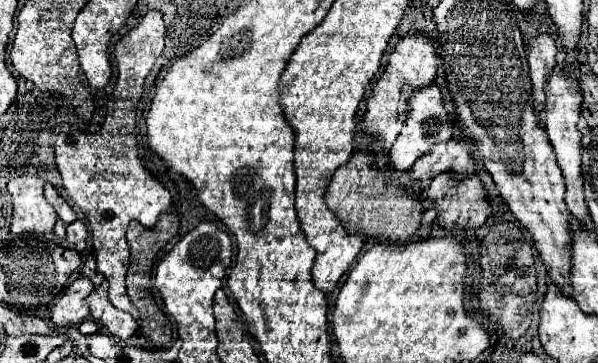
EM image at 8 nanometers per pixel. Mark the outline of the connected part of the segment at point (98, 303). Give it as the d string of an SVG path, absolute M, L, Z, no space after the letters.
M103 281L87 299L85 303L91 309L91 317L93 321L97 321L109 335L113 335L115 339L129 339L131 335L135 335L137 331L137 321L127 313L117 309L115 305L111 305L111 301L107 299L107 289L109 289L109 281Z

